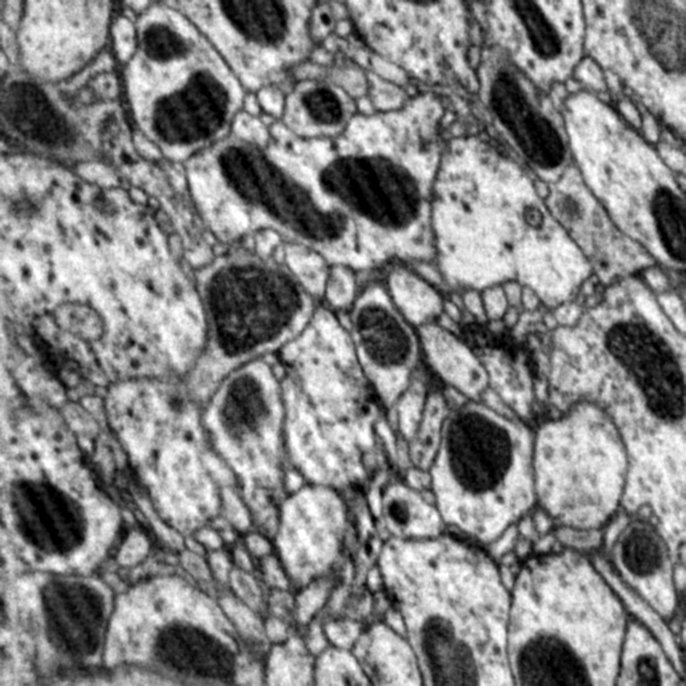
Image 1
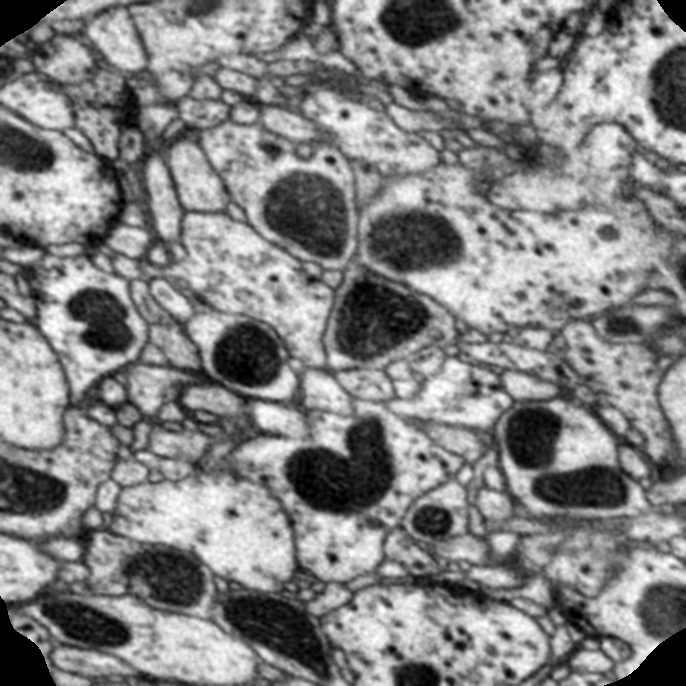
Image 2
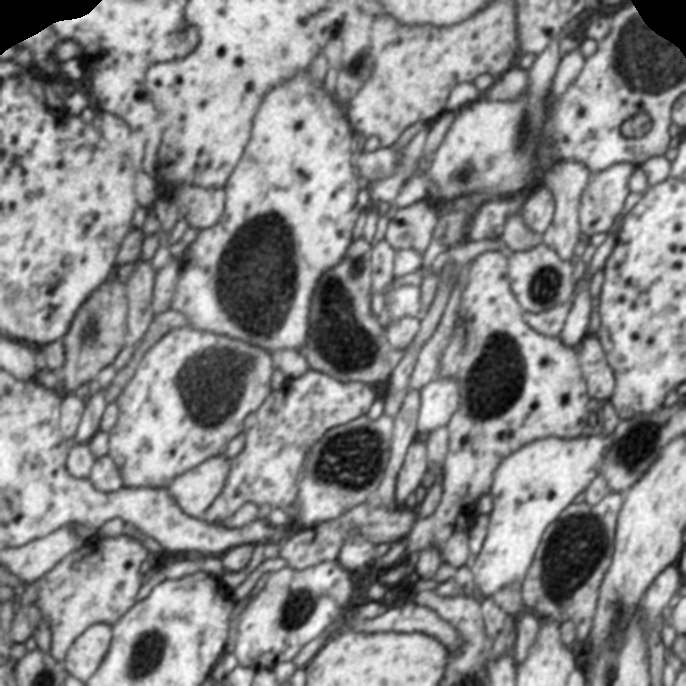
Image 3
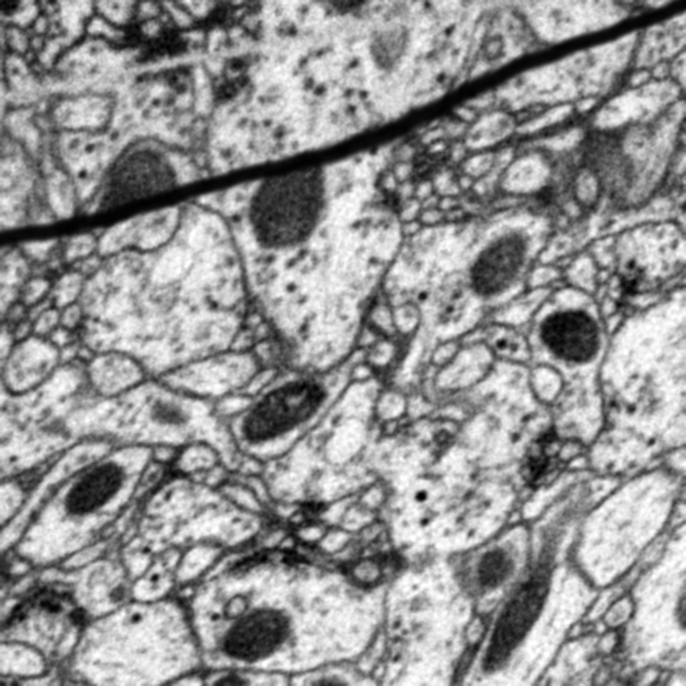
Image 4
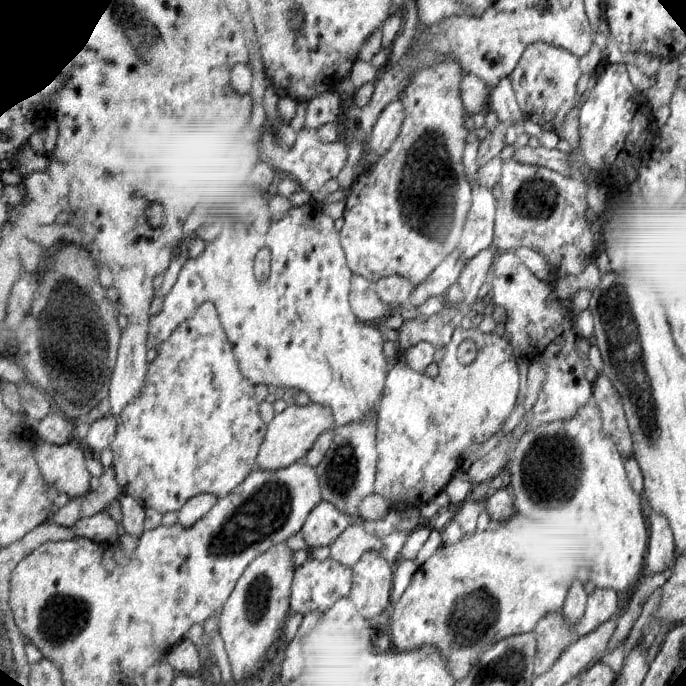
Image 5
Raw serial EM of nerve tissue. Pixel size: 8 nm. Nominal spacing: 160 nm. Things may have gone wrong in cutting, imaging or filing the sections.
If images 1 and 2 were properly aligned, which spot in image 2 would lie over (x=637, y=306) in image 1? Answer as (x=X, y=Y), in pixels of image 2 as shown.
(x=61, y=534)

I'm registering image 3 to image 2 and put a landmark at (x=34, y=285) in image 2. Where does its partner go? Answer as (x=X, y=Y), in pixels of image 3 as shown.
(x=268, y=655)

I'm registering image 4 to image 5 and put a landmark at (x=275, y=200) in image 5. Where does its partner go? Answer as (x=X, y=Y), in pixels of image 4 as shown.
(x=372, y=165)

